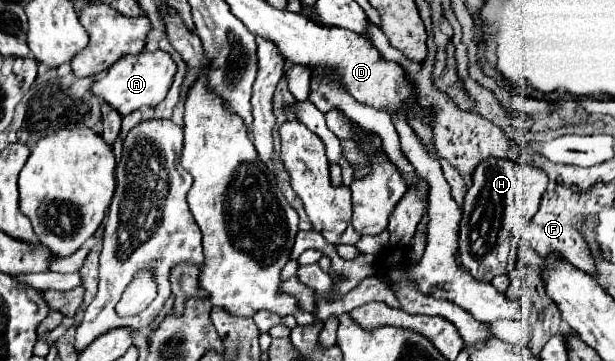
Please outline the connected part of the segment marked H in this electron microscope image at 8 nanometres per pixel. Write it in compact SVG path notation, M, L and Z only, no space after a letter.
M494 156L476 166L472 186L464 196L460 220L460 260L476 280L490 282L494 276L508 274L516 266L516 246L520 234L538 212L546 188L548 174L536 166Z

